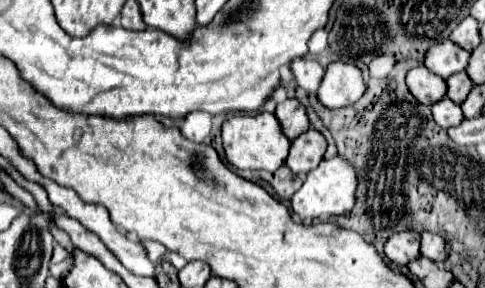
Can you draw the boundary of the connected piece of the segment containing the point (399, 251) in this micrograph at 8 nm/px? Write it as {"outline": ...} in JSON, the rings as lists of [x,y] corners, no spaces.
{"outline":[[[404,232],[404,234],[392,234],[384,246],[384,254],[390,262],[406,266],[420,258],[420,234],[416,232]]]}

